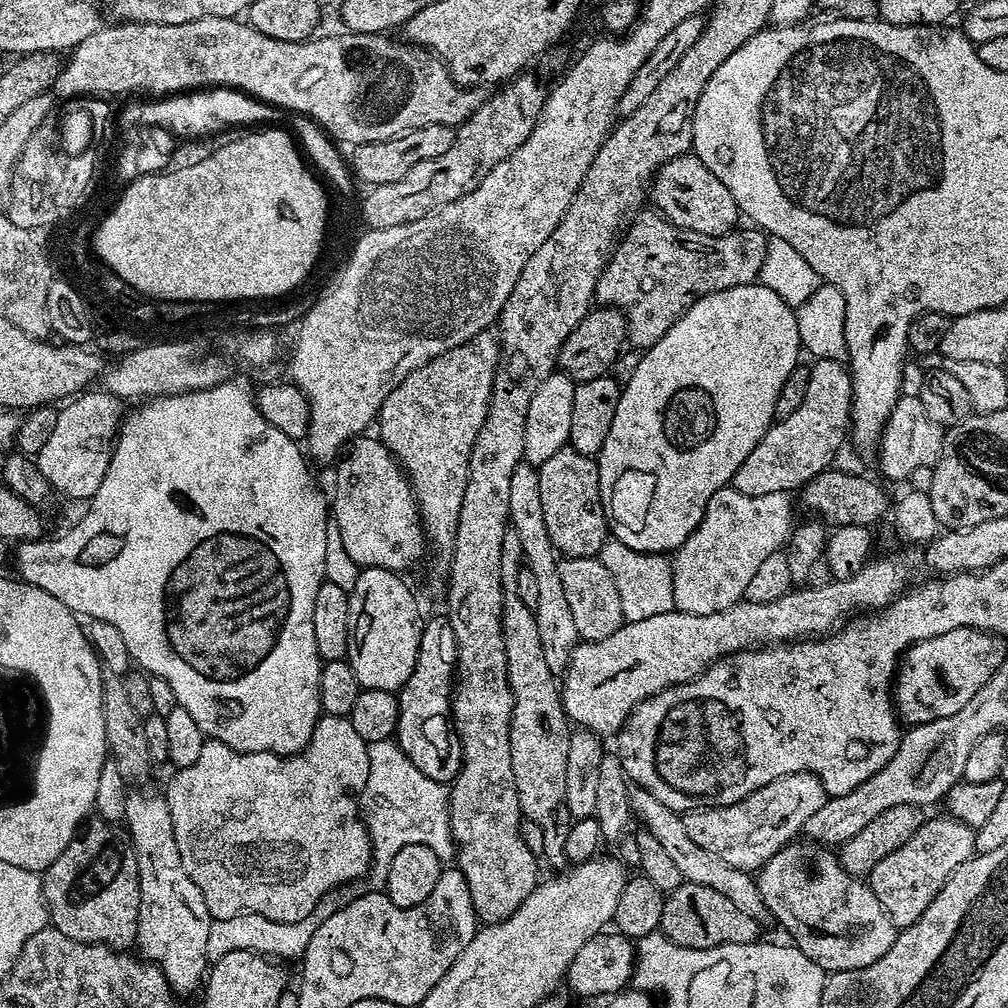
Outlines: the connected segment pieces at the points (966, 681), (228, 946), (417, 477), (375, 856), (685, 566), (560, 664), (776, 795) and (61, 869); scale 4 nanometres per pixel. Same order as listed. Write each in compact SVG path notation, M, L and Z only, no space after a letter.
M959 628L958 630L946 630L946 634L938 634L929 640L923 640L912 645L903 657L894 681L894 707L899 719L905 725L925 724L934 722L938 716L958 714L986 682L1002 666L1006 658L1004 652L1005 637L998 636L994 632L984 632L980 628Z
M332 894L323 896L318 906L314 906L314 910L306 914L306 918L293 924L270 920L262 912L243 912L234 918L213 920L210 926L210 939L206 941L209 961L220 960L234 950L257 952L260 956L275 958L280 962L299 961L304 955L306 946L310 946L310 938L314 938L314 930L318 930L318 926L322 926L322 922L326 922L326 918L330 918L330 914L336 912L338 900L334 897Z
M479 332L462 342L462 346L438 354L438 358L426 362L426 366L418 366L418 370L406 374L380 407L378 438L400 463L400 471L412 486L427 543L436 544L437 550L444 554L451 553L458 530L470 450L474 438L478 438L478 430L482 430L482 422L486 422L492 379L499 361L497 333Z
M395 739L374 742L368 746L370 772L366 774L366 786L360 795L360 819L363 820L368 837L372 839L372 866L366 877L373 889L383 889L386 874L390 870L390 862L394 862L394 854L402 850L402 846L418 846L425 844L438 854L442 862L448 862L456 855L456 844L452 840L450 830L450 814L448 813L448 784L440 784L434 778L426 778L410 758L401 750Z
M734 487L719 488L710 498L710 502L704 508L704 517L702 522L698 522L698 526L694 530L694 534L690 534L690 538L686 538L686 542L682 542L682 546L677 548L671 557L672 573L674 574L674 609L677 612L685 612L686 614L714 614L726 610L730 606L740 603L744 599L744 591L746 586L750 586L750 577L758 571L758 565L766 558L770 558L770 554L781 551L787 545L788 537L794 527L794 519L792 520L792 504L785 493L778 494L758 494L751 496L750 494L742 494Z
M521 462L510 477L510 510L508 523L510 529L518 534L522 542L523 563L534 574L538 585L538 606L534 609L542 644L543 657L555 674L563 674L580 640L574 627L574 618L570 605L566 602L566 590L562 590L562 581L558 578L558 553L552 545L550 534L546 530L546 518L542 514L542 498L538 490L539 471L533 465Z
M815 772L790 774L754 790L730 806L696 808L683 813L686 834L694 838L698 846L722 858L722 862L730 862L730 866L741 868L743 872L752 872L778 854L778 850L793 843L803 833L810 814L815 814L828 797Z
M99 818L89 819L42 874L42 883L51 927L62 930L66 938L106 944L117 950L135 945L140 909L138 862L123 827Z

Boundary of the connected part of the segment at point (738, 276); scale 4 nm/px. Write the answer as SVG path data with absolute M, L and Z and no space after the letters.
M655 210L641 211L627 225L626 231L619 237L616 247L613 248L612 255L608 258L608 265L604 267L598 278L595 303L616 308L623 314L628 323L627 343L633 349L653 348L658 338L662 338L666 330L674 326L679 316L687 308L694 306L694 302L698 302L698 298L739 284L753 283L759 277L762 262L766 262L769 237L755 226L748 226L745 232L740 231L733 230L725 236L694 234L690 230L674 226Z

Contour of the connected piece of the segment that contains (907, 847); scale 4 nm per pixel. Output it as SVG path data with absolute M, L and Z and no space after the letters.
M941 814L933 818L925 819L924 825L906 842L903 846L898 846L894 854L886 854L878 866L869 872L866 883L872 889L874 898L886 910L890 922L897 930L909 928L922 914L926 914L926 906L934 902L938 890L946 886L950 874L962 862L972 859L977 855L976 833L970 826L958 822L955 818L947 814Z

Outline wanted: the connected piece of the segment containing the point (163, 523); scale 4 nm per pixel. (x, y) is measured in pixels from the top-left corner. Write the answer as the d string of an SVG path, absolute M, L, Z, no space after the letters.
M229 378L223 384L213 388L203 388L197 392L157 396L141 403L140 406L141 408L137 412L129 411L126 419L121 423L116 438L116 446L112 449L110 466L106 470L106 478L102 478L102 486L98 486L98 490L91 500L87 501L85 508L88 509L85 510L84 517L69 532L62 533L57 540L41 538L39 540L25 540L15 545L14 564L16 560L16 568L20 571L17 572L19 579L26 581L27 584L33 584L42 590L46 590L46 594L54 594L54 598L58 598L58 602L62 602L71 612L75 612L77 617L110 622L110 626L115 626L121 632L124 641L126 641L126 650L130 650L133 665L139 666L148 676L166 678L170 690L174 690L177 705L186 709L190 713L190 718L194 718L194 722L198 722L198 730L202 730L207 739L220 740L226 746L230 746L239 752L273 752L279 756L296 756L312 740L314 726L322 715L320 695L318 694L318 678L320 677L322 661L318 654L318 646L314 646L314 597L318 594L318 586L325 583L326 530L330 523L330 504L326 499L325 489L323 492L316 485L316 480L312 477L311 470L308 469L309 461L306 459L301 445L286 434L282 434L282 430L278 430L278 426L270 426L270 422L266 422L266 418L262 418L262 414L256 405L253 389L251 387L248 389L246 385L239 384L235 378Z

